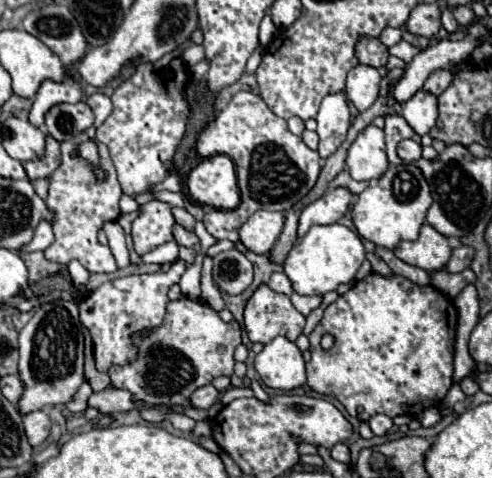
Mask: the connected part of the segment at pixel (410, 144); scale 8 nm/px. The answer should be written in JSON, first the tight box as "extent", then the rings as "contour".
{"extent":[397,139,421,163],"contour":[[[405,139],[397,145],[397,155],[405,161],[405,163],[411,163],[411,161],[417,161],[421,159],[421,145],[413,139]]]}

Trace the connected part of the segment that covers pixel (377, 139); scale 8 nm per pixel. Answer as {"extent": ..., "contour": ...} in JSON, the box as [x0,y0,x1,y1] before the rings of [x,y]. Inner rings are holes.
{"extent":[347,125,389,181],"contour":[[[369,125],[359,133],[347,153],[347,169],[355,181],[379,179],[389,167],[385,153],[385,135],[379,127]]]}

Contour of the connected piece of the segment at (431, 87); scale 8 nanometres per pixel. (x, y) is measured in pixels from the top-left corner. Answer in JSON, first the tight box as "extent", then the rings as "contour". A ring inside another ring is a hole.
{"extent":[423,69,453,95],"contour":[[[437,69],[437,71],[433,71],[433,73],[429,75],[429,79],[425,81],[423,87],[425,87],[427,91],[433,91],[433,95],[441,95],[441,93],[449,87],[451,79],[453,79],[453,73],[451,73],[451,71],[447,71],[447,69]]]}

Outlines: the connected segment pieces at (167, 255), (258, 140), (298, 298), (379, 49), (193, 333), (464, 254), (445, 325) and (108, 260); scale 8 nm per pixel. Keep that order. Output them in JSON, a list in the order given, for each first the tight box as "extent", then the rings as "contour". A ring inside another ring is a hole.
[{"extent":[143,241,179,263],"contour":[[[169,241],[169,243],[149,251],[143,257],[143,261],[145,263],[173,263],[177,259],[177,255],[179,255],[179,245],[175,241]]]},{"extent":[197,91,321,241],"contour":[[[241,91],[231,103],[207,125],[207,129],[197,139],[199,157],[209,157],[223,153],[233,159],[237,167],[241,203],[237,209],[221,211],[205,207],[203,223],[207,231],[217,239],[239,241],[239,227],[259,209],[265,211],[287,211],[299,203],[315,185],[321,171],[321,157],[317,151],[309,149],[301,137],[287,129],[287,121],[277,117],[267,103],[255,95]]]},{"extent":[291,293,323,315],"contour":[[[297,293],[291,295],[291,303],[293,303],[295,309],[297,309],[299,313],[303,313],[303,315],[309,315],[313,309],[317,309],[317,307],[321,305],[321,301],[323,301],[323,297],[319,297],[319,295],[313,295],[313,297],[297,295]]]},{"extent":[355,37,387,69],"contour":[[[359,37],[357,45],[355,45],[355,55],[359,59],[359,63],[363,65],[371,65],[375,69],[385,67],[387,63],[387,47],[377,39],[377,37]]]},{"extent":[107,297,241,407],"contour":[[[181,297],[177,301],[169,301],[167,305],[167,315],[163,319],[163,323],[147,333],[135,333],[131,337],[133,347],[137,349],[135,359],[131,359],[125,365],[111,365],[107,375],[111,379],[111,383],[117,389],[127,389],[133,397],[133,401],[141,401],[143,405],[181,405],[181,407],[189,407],[189,397],[195,389],[209,385],[215,377],[221,375],[233,375],[233,351],[235,347],[241,343],[241,331],[237,321],[233,323],[225,323],[219,319],[217,311],[213,311],[205,301],[201,299],[189,299],[189,297]]]},{"extent":[447,245,475,273],"contour":[[[461,245],[457,249],[453,249],[453,255],[447,263],[447,271],[449,273],[459,273],[463,269],[467,269],[473,261],[473,255],[475,255],[475,249],[473,247],[467,247],[467,245]]]},{"extent":[307,273,457,421],"contour":[[[371,273],[331,303],[319,325],[309,335],[311,361],[307,363],[307,385],[321,395],[335,395],[349,415],[361,421],[367,421],[377,413],[385,413],[389,417],[419,415],[429,407],[437,407],[453,383],[455,327],[457,309],[435,287],[419,287],[399,275],[383,277]],[[325,331],[335,337],[335,345],[329,351],[323,351],[319,345]]]},{"extent":[45,127,123,273],"contour":[[[95,127],[85,131],[81,137],[77,135],[77,139],[60,143],[62,161],[59,169],[49,177],[51,187],[49,187],[49,197],[47,197],[47,205],[55,213],[55,221],[53,221],[55,243],[49,249],[45,249],[45,255],[47,259],[55,263],[63,263],[63,265],[67,265],[71,259],[79,259],[79,263],[89,273],[113,273],[117,271],[115,257],[107,245],[101,245],[97,241],[97,233],[105,221],[115,221],[119,217],[119,197],[123,195],[123,191],[117,181],[117,173],[109,157],[107,145],[97,143],[99,167],[107,175],[103,181],[95,177],[93,169],[88,169],[88,164],[80,164],[79,156],[74,156],[75,147],[87,139],[95,139]]]}]

